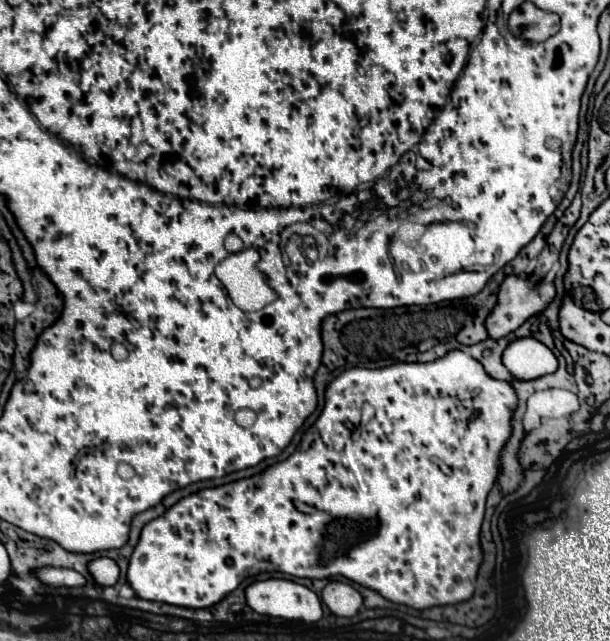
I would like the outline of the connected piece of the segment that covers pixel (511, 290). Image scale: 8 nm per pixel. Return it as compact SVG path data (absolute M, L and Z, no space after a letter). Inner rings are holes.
M506 276L498 290L498 302L484 320L488 336L498 340L510 334L526 318L542 312L554 294L554 284L532 284L528 278Z

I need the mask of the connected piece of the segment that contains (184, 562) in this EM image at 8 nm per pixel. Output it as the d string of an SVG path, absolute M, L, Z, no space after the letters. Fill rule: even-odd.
M452 350L444 358L438 358L434 362L426 362L426 364L398 362L398 364L392 364L386 368L374 368L374 370L350 368L328 384L324 410L316 418L316 422L304 432L302 442L292 456L288 456L282 462L276 462L274 466L268 466L264 472L260 472L256 476L194 492L194 494L178 500L162 516L148 522L142 528L140 540L138 540L138 544L132 552L132 558L130 558L128 582L136 590L136 596L140 596L140 598L154 600L154 602L166 602L166 604L174 604L174 606L186 606L186 608L208 608L208 606L220 602L228 592L232 592L246 576L254 576L258 572L276 572L276 570L284 572L284 574L298 576L298 578L344 576L352 582L358 582L366 588L380 592L384 598L396 602L396 604L406 604L406 606L412 606L418 610L468 600L474 592L476 572L482 562L478 536L480 536L480 526L482 526L482 518L484 518L486 494L490 492L494 478L496 478L496 460L500 460L500 448L504 446L504 442L510 436L510 416L512 416L514 408L516 408L516 394L514 394L512 384L492 380L482 370L480 362L462 354L460 350ZM364 404L370 404L374 408L374 414L362 428L360 444L354 446L350 440L352 432L346 428L346 422L360 426ZM432 456L442 460L446 466L450 466L452 474L444 474L430 460ZM296 502L308 506L312 512L308 512L308 508L296 508Z

